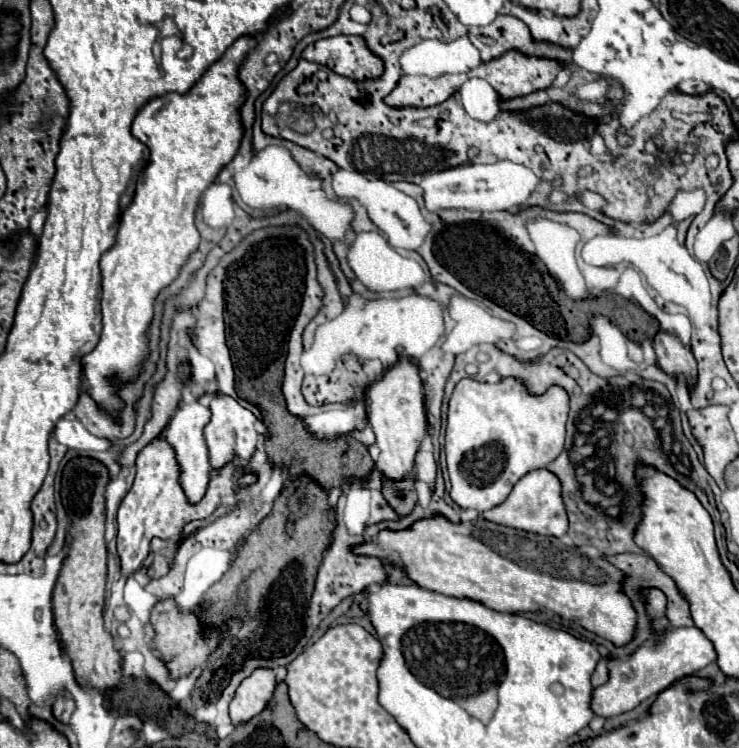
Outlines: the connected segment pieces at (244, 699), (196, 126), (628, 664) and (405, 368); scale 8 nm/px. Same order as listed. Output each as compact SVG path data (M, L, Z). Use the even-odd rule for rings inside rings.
M269 668L255 670L247 680L243 680L243 684L237 688L235 698L229 706L233 724L235 726L245 724L251 718L255 718L257 714L261 714L265 710L267 702L271 700L275 686L277 686L275 674Z
M243 36L237 40L219 62L215 62L207 74L187 92L187 94L167 94L161 98L149 100L137 114L133 122L133 136L147 144L151 150L151 158L145 170L139 174L135 184L135 194L131 204L123 210L119 220L119 232L111 250L107 250L101 258L103 272L103 330L101 340L93 352L81 358L81 390L87 392L97 406L113 416L119 416L123 410L123 400L119 390L127 382L135 382L143 374L143 362L149 356L149 324L153 320L153 304L159 292L169 286L187 264L189 256L199 246L199 230L195 226L195 210L201 194L207 186L215 182L225 164L229 164L241 142L241 120L239 108L245 100L245 88L239 82L239 64L243 64L247 52L255 48L255 38Z
M693 626L693 628L677 628L673 632L667 632L661 640L641 646L633 656L629 656L621 662L615 662L615 660L607 662L611 676L609 676L607 684L593 690L591 710L595 716L603 716L603 718L611 718L611 716L629 712L635 706L639 706L643 700L665 690L675 680L679 680L687 674L695 674L697 670L715 662L715 656L717 654L715 654L713 644L705 638L705 634L699 628Z
M401 358L391 370L387 370L379 382L375 382L367 392L367 416L369 426L375 434L375 444L381 450L377 464L377 472L387 480L405 480L415 476L415 454L419 452L427 432L427 418L423 410L421 396L421 376L417 372L417 364L409 358Z

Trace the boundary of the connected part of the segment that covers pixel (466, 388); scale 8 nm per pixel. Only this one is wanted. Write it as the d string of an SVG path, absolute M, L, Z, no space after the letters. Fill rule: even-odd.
M463 378L449 400L445 454L451 478L451 498L461 508L485 512L499 506L511 488L527 474L545 468L563 450L569 412L567 392L559 386L543 396L529 396L515 378L497 384Z

